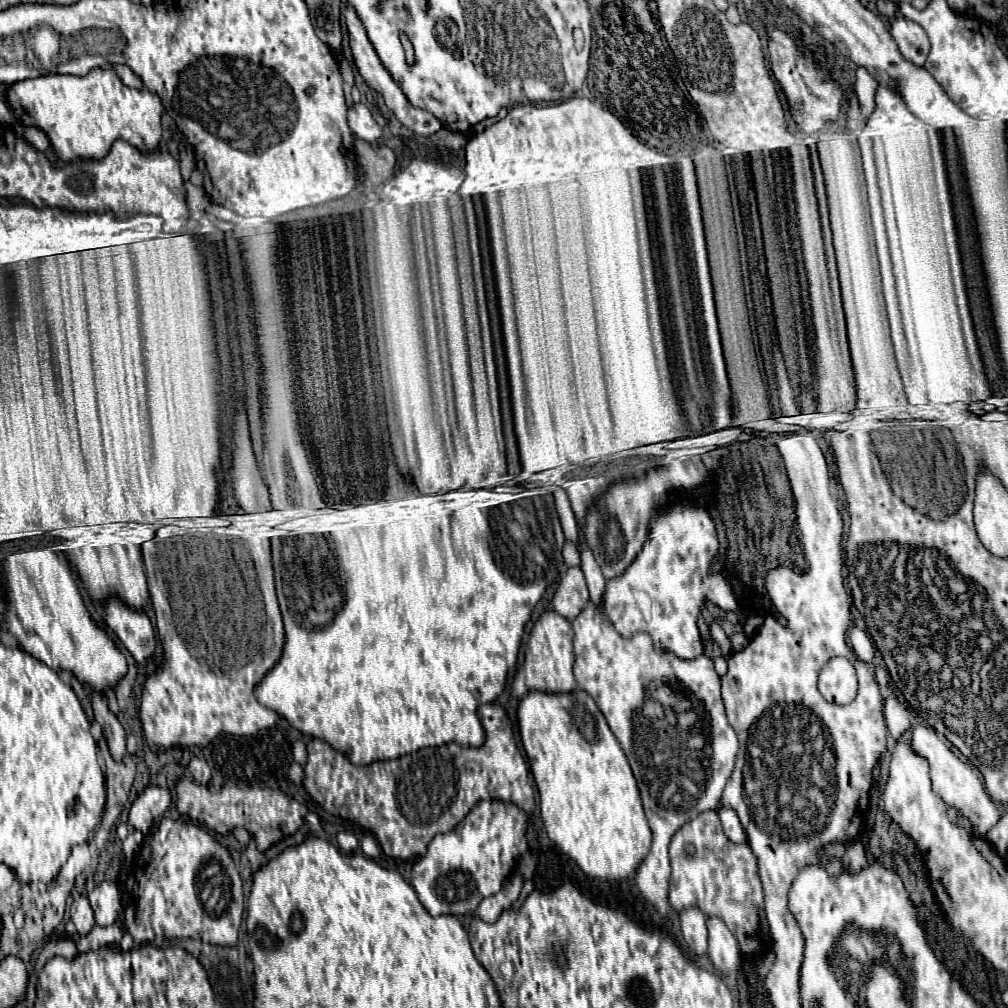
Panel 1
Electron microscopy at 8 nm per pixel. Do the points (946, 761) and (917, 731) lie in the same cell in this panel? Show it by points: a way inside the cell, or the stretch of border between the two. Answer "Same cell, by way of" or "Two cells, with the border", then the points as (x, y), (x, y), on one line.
Same cell, by way of (934, 744)

